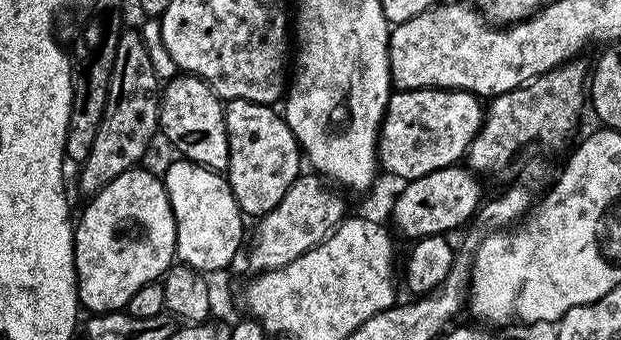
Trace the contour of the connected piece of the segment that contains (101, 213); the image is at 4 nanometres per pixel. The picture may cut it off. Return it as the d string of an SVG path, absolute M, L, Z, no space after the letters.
M134 167L123 171L123 175L111 179L111 183L107 183L107 187L103 187L98 193L92 194L88 198L88 201L89 206L82 211L81 221L79 217L73 235L73 258L75 259L75 267L77 268L77 300L80 308L82 310L89 309L85 311L88 311L90 314L116 313L124 310L128 306L131 295L135 295L135 291L139 291L139 287L154 284L158 279L164 278L170 265L174 264L177 251L177 228L175 227L175 219L171 211L171 203L165 190L164 180L158 174L156 177L155 174L148 173L145 167Z

